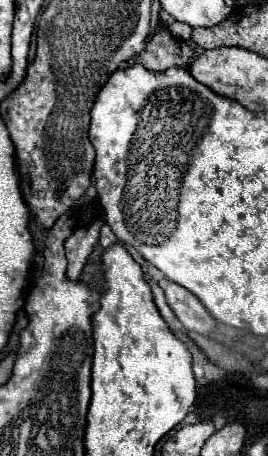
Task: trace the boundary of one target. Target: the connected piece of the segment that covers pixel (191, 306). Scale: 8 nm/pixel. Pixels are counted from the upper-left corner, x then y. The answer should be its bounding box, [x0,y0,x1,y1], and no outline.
[159,279,215,335]

